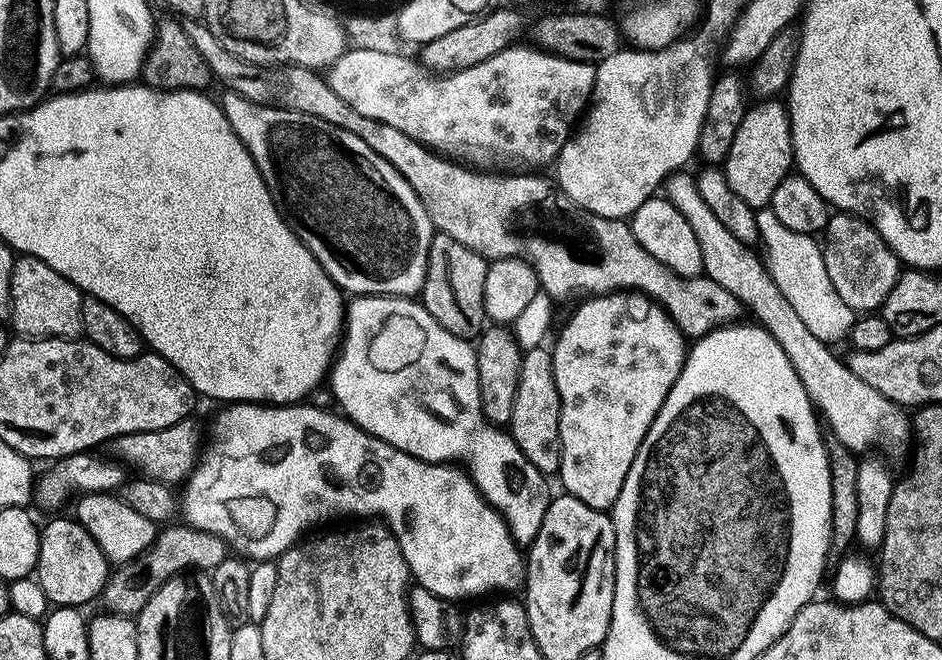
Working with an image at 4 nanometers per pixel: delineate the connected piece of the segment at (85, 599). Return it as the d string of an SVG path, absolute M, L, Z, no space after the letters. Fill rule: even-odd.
M74 518L52 520L40 528L38 562L34 578L46 590L49 605L74 608L85 606L104 591L110 575L110 565L102 554L98 542Z

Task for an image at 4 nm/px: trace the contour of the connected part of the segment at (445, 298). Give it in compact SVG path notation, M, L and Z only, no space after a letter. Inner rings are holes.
M436 232L430 242L430 254L426 262L426 278L418 296L425 310L450 334L472 342L486 327L484 315L484 295L489 261L474 254L462 242L454 242L446 234Z

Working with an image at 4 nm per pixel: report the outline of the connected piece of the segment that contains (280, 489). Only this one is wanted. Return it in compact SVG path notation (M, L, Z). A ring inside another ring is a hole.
M232 402L224 408L212 420L212 437L207 437L202 451L199 453L196 467L189 472L187 479L183 481L184 493L179 493L178 508L183 514L183 523L191 528L202 530L206 534L217 536L224 541L235 555L249 561L261 560L275 561L286 549L291 548L305 535L307 528L315 524L324 524L327 520L336 520L339 516L360 516L356 518L379 518L385 526L392 531L398 546L402 550L402 558L406 558L406 566L414 577L419 587L430 590L442 598L453 602L461 602L467 596L484 596L487 592L492 594L516 594L521 591L526 580L526 560L522 555L521 545L510 534L506 522L494 511L480 491L476 489L476 483L468 475L463 467L455 463L431 464L425 460L414 458L386 442L382 442L376 436L371 436L366 430L362 430L354 421L349 420L343 414L335 411L327 412L324 408L315 408L312 402L297 402L283 406L269 406L264 402Z

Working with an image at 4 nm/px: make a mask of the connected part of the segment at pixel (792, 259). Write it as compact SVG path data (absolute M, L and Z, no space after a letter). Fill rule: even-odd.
M771 206L759 209L756 212L756 221L759 243L764 244L762 259L778 290L786 294L786 302L794 306L798 318L802 318L802 323L808 327L810 334L814 334L814 338L825 342L842 338L844 340L855 326L858 316L850 306L842 302L837 290L831 285L817 237L798 234L798 230L789 230L782 226Z

